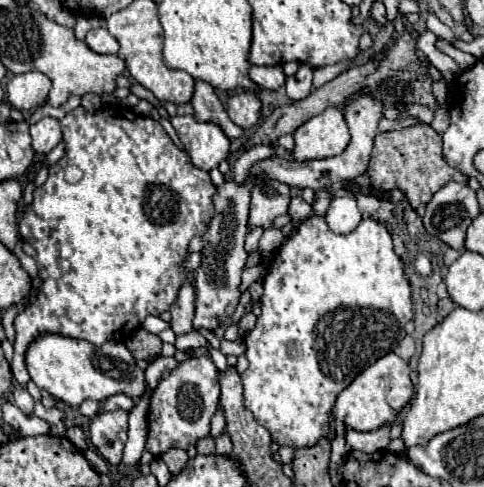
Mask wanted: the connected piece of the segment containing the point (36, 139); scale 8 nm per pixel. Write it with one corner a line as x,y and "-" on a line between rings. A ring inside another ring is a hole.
43,117
39,123
31,125
31,137
37,153
49,153
63,139
61,125
53,117

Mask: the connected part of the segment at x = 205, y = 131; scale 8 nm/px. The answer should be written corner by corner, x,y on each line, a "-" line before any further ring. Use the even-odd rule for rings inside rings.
193,115
171,119
195,167
211,171
229,155
229,139
217,123
199,123

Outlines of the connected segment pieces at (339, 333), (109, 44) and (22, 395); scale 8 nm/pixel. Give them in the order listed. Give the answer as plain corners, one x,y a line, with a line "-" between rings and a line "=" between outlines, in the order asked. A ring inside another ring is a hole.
313,215
309,219
305,219
297,231
285,239
285,243
279,247
279,251
275,253
273,265
267,273
267,277
263,279
263,305
261,305
261,315
257,317
255,327
249,331
249,335
243,339
245,341
245,357
249,359
249,367
245,373
241,373
243,379
243,401
245,401
245,409
253,413
255,421
259,425
263,425
273,441
277,445
287,445
287,447
313,447
319,443
319,439
329,435
329,419
331,419
331,409
335,405
337,395
363,371
367,369
371,363
375,363
379,357
387,355
389,351
393,351
399,343
399,339
405,335
405,325
413,319
413,305
411,305
411,289
409,283
403,277
403,263
399,259
399,255
395,255
393,251
393,241
391,241
391,233
387,231
385,225
381,225
375,219
363,219
359,223
359,227
349,233
349,235
335,235
323,217
=
91,29
85,37
85,43
91,51
101,53
101,55
113,55
119,51
117,39
113,39
107,29
=
15,387
13,389
13,401
15,401
15,405
23,411
23,413
31,413
33,411
33,405
35,405
35,401
33,401
33,397
29,395
29,391
25,389
25,387

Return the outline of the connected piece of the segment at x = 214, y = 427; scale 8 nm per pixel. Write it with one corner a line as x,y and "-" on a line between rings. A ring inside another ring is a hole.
221,407
217,408
215,415
211,420
210,435
213,439
216,439
220,434
222,434
225,428
225,417
223,415
223,410

